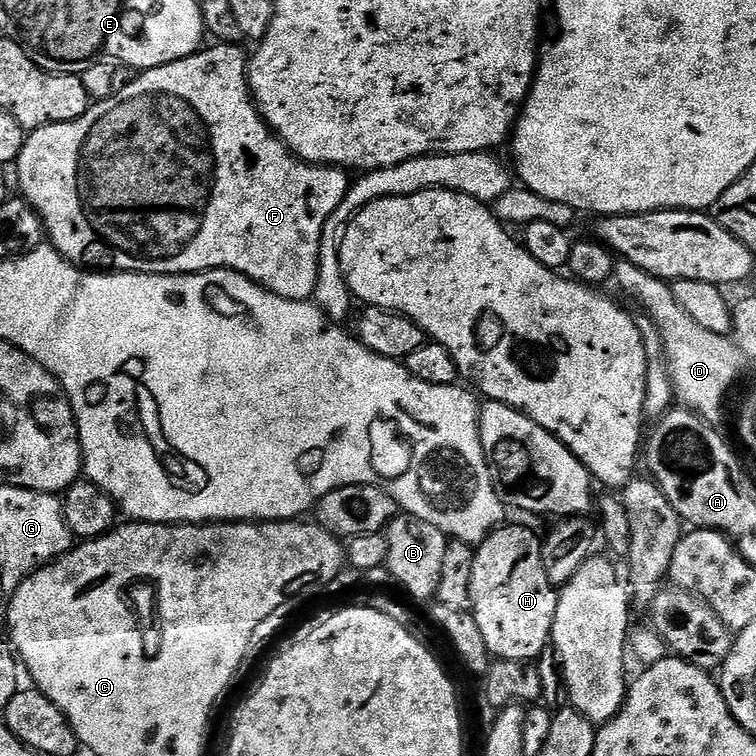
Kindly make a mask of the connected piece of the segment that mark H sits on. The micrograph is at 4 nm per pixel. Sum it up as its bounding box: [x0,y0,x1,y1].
[470,523,557,662]

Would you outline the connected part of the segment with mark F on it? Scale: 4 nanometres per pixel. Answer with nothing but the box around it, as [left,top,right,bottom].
[14,42,350,301]

